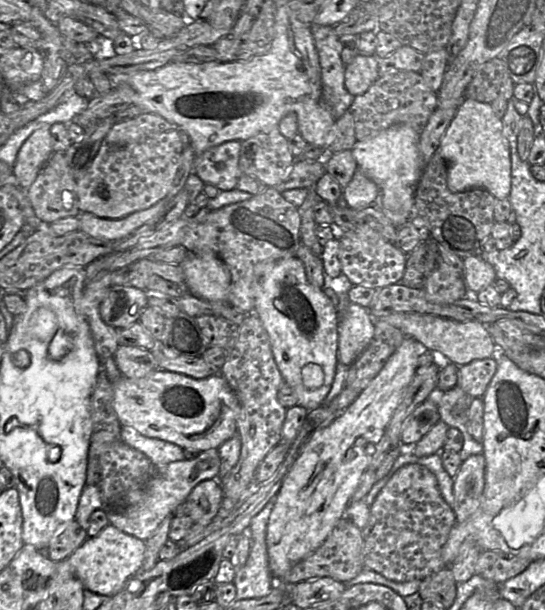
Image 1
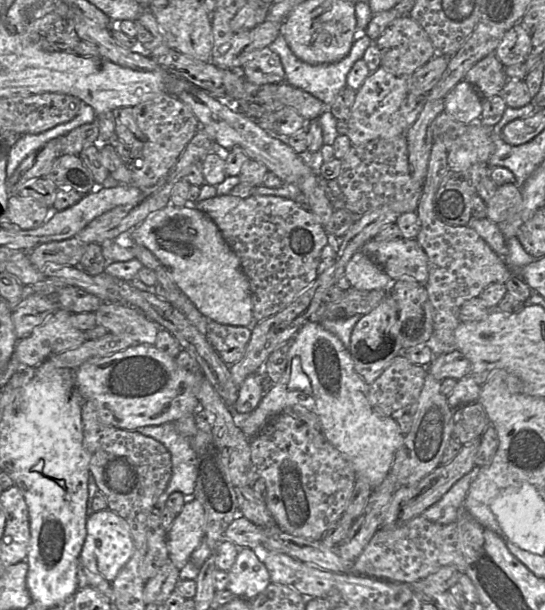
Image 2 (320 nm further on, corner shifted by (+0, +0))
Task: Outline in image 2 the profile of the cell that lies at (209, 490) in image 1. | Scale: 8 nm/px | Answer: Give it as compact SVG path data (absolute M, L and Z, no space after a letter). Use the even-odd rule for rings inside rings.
M185 497L185 504L176 515L170 530L167 532L169 560L181 570L205 532L205 513L202 504L195 498Z

